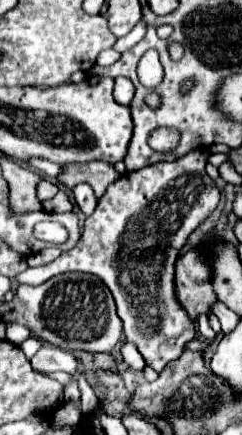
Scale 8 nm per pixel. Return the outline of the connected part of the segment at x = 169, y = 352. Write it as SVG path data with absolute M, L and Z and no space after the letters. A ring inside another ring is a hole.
M194 149L174 161L160 161L148 165L146 169L124 173L98 199L96 211L90 217L86 217L82 237L74 249L62 253L56 261L48 265L28 267L24 273L16 277L16 281L24 285L40 285L46 279L64 271L82 271L98 275L116 299L118 317L124 323L126 341L138 347L146 365L150 365L156 373L162 373L162 369L170 361L182 355L184 345L194 337L194 323L186 317L186 313L182 313L182 307L174 301L174 261L178 259L178 253L186 243L188 235L216 209L220 201L220 191L216 183L206 175L204 167L206 149ZM132 251L142 251L144 257L138 259L132 255Z

